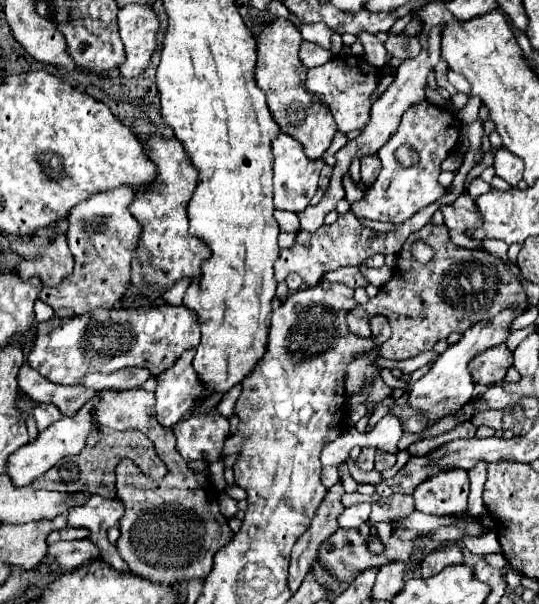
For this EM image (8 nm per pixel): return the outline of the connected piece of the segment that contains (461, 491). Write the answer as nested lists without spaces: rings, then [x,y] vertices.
[[[442,469],[422,481],[412,495],[422,513],[456,515],[468,507],[468,487],[466,469]]]

